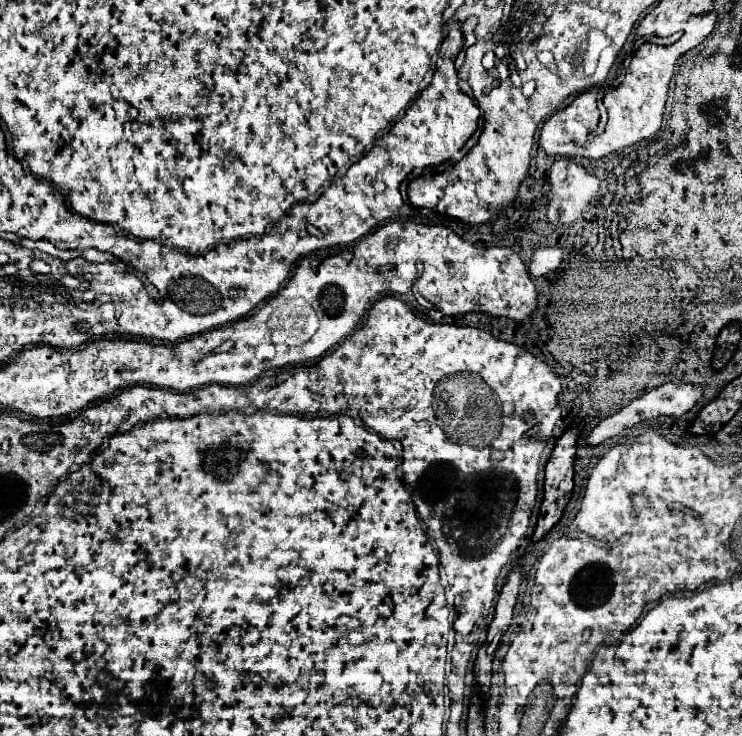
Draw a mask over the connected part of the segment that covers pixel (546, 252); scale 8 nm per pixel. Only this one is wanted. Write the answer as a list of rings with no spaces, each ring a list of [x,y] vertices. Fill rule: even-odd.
[[[537,248],[535,254],[531,256],[528,264],[528,272],[534,277],[541,277],[559,268],[559,262],[563,258],[561,248]]]

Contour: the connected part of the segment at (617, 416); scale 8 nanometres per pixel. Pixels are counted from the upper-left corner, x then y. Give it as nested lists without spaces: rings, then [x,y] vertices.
[[[683,380],[667,382],[667,384],[659,386],[659,388],[653,388],[653,390],[649,390],[647,394],[635,398],[631,404],[627,404],[627,406],[621,408],[619,412],[615,412],[615,414],[607,416],[605,420],[601,420],[601,422],[593,428],[593,432],[589,434],[587,444],[593,444],[593,446],[595,446],[595,444],[601,444],[601,442],[609,440],[611,436],[621,434],[621,430],[631,428],[631,426],[635,426],[637,422],[643,422],[643,420],[651,420],[651,418],[657,418],[657,416],[675,416],[675,418],[677,418],[677,416],[683,416],[685,412],[689,412],[689,410],[693,408],[693,404],[697,404],[697,402],[701,400],[703,392],[705,392],[703,386],[699,386],[699,384],[687,384],[687,382],[683,382]]]

